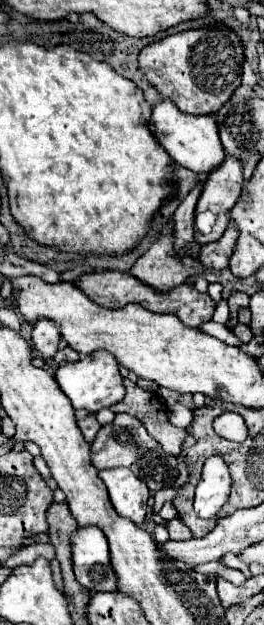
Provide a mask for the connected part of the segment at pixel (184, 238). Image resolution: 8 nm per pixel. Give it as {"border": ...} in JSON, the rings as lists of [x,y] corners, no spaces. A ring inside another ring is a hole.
{"border":[[[201,180],[197,184],[193,184],[191,192],[183,198],[183,202],[179,204],[179,208],[175,210],[175,216],[173,216],[173,222],[175,222],[175,248],[179,252],[179,248],[187,242],[193,242],[193,218],[195,218],[195,206],[197,206],[197,200],[201,196]]]}

